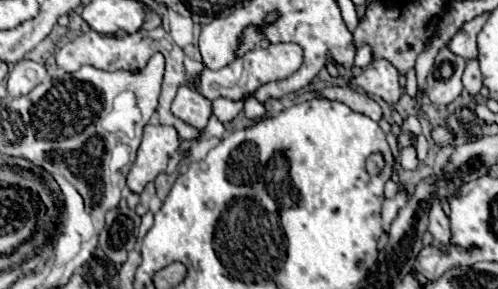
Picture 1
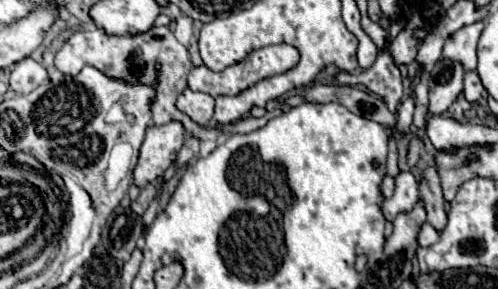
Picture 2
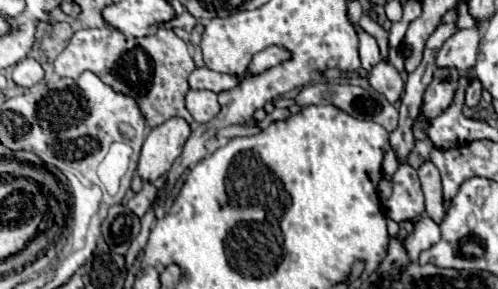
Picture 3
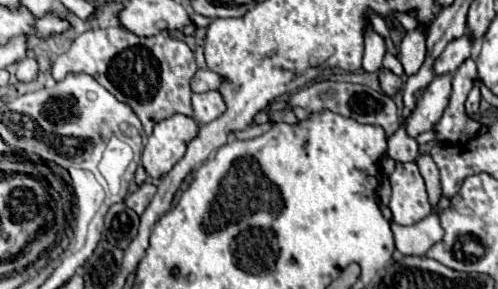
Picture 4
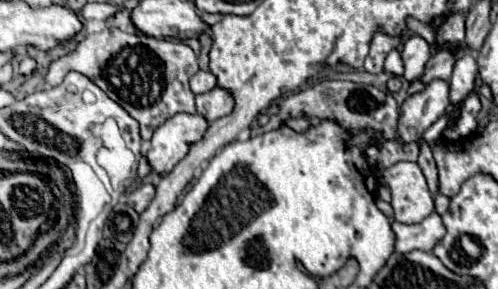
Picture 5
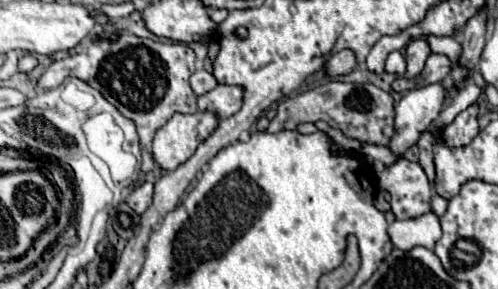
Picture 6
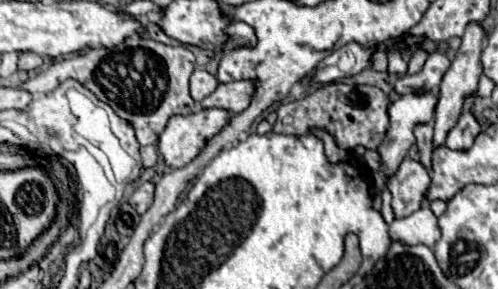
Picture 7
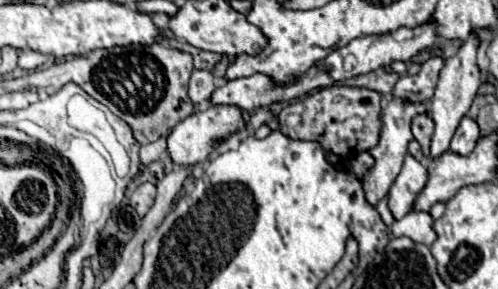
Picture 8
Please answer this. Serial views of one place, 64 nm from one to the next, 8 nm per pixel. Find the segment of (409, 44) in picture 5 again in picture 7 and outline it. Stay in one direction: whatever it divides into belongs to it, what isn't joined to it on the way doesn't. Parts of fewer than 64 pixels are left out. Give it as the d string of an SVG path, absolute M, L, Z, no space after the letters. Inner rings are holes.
M416 48L412 58L410 58L410 62L408 62L408 74L416 74L424 66L426 58L428 58L428 54L422 48Z

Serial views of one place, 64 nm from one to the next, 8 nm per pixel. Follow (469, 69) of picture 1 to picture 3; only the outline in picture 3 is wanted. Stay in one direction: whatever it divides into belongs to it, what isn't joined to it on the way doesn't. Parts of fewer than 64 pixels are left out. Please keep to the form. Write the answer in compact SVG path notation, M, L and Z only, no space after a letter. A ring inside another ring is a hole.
M472 78L472 80L470 80L470 86L466 88L466 106L468 106L468 108L478 106L478 102L480 102L480 92L482 92L480 80Z

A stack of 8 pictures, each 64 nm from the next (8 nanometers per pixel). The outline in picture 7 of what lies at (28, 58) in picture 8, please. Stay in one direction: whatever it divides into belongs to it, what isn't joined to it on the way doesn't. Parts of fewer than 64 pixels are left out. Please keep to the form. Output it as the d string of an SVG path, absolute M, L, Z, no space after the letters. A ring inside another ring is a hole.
M22 52L22 54L20 54L20 60L18 60L18 70L30 72L30 70L40 68L42 62L44 62L44 60L42 60L40 54L34 54L34 52Z

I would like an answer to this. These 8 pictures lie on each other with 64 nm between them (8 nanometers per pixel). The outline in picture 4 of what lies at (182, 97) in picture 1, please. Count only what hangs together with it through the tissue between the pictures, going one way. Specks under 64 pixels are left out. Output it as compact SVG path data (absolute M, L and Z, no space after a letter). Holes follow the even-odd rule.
M210 90L204 94L192 94L192 108L194 108L194 118L200 124L208 124L226 112L224 98L220 96L218 90Z

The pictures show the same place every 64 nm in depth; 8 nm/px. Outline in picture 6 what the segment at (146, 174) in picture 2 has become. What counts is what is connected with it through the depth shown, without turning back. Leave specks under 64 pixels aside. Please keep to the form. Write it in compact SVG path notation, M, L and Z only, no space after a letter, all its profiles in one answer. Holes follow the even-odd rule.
M216 112L196 114L174 114L158 132L152 142L154 160L164 168L172 170L184 164L188 156L218 128Z

